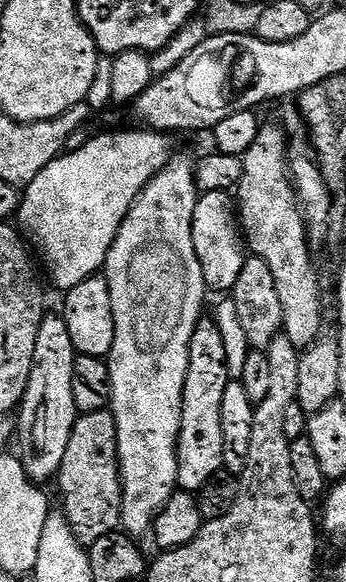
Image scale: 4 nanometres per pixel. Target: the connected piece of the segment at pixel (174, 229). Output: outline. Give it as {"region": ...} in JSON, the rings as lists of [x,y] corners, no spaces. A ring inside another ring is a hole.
{"region":[[[175,154],[161,170],[154,175],[142,188],[142,193],[136,198],[136,202],[128,210],[116,238],[112,242],[110,252],[106,255],[106,267],[104,275],[108,282],[108,290],[112,294],[112,318],[114,319],[114,341],[108,357],[110,373],[112,374],[112,394],[110,395],[109,411],[116,418],[116,442],[118,443],[118,465],[120,466],[120,478],[122,479],[122,522],[121,531],[133,538],[141,538],[146,532],[149,533],[154,526],[154,520],[164,510],[164,506],[173,498],[178,488],[178,435],[182,425],[182,395],[184,394],[184,382],[188,374],[188,362],[190,361],[190,343],[192,334],[196,330],[199,320],[203,319],[202,303],[208,297],[208,289],[204,282],[204,270],[200,270],[200,258],[196,258],[196,246],[192,242],[192,222],[196,214],[198,197],[200,195],[194,181],[196,164],[186,156]]]}

